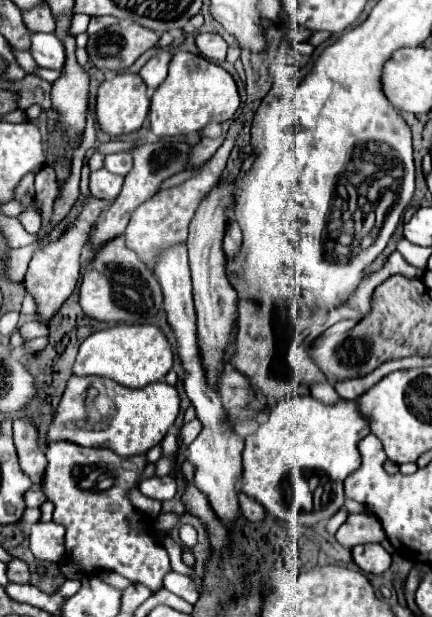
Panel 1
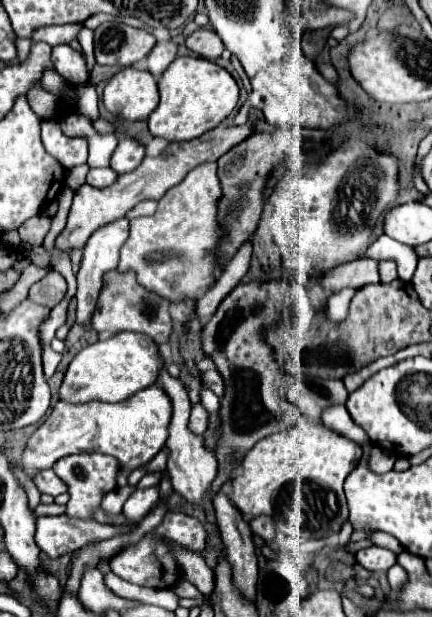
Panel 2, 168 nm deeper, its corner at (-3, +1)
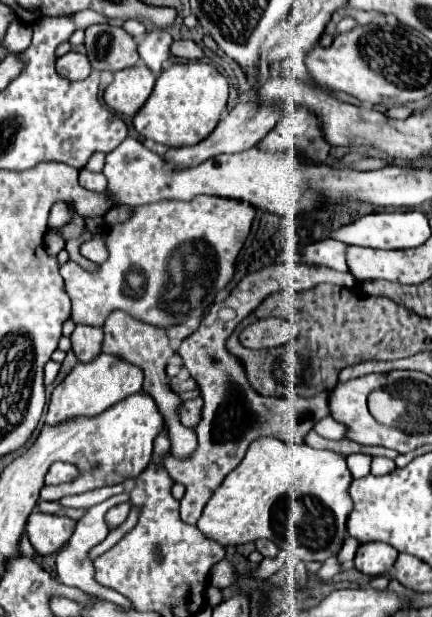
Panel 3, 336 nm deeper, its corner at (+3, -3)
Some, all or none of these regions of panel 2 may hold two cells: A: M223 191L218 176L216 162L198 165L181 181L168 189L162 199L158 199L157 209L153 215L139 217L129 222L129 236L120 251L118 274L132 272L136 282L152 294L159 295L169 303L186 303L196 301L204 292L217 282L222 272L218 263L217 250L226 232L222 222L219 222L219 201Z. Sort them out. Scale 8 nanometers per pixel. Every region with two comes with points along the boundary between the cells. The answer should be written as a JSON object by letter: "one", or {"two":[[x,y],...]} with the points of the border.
{"A":"one"}

